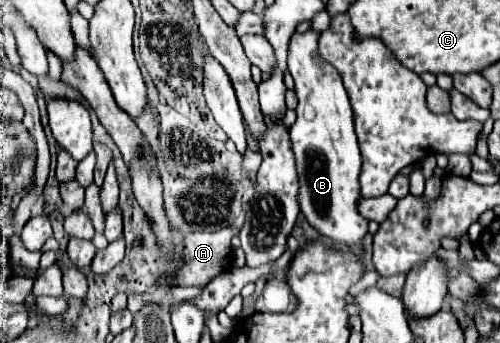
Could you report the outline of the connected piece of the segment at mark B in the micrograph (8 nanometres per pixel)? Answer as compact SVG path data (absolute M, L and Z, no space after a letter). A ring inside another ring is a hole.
M309 29L305 33L293 33L289 41L289 73L295 81L295 93L299 99L297 105L297 121L291 127L291 141L293 141L293 153L297 159L297 171L299 171L299 183L301 183L301 211L305 213L307 221L325 237L329 237L337 247L351 247L353 243L361 241L367 233L367 219L363 219L357 211L357 201L361 197L359 193L359 173L361 173L361 151L357 143L357 135L353 129L353 111L349 105L347 91L343 87L339 71L319 57L317 51L319 43L319 31Z

